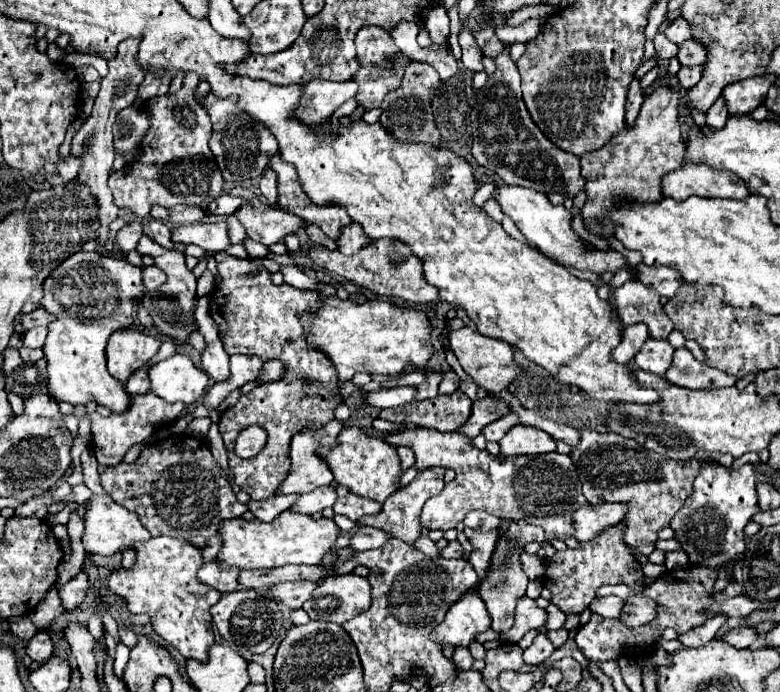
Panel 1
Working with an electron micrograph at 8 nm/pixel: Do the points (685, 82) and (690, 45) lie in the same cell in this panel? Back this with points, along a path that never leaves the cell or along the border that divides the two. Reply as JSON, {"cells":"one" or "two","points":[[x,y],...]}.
{"cells":"two","points":[[682,67],[704,65]]}

